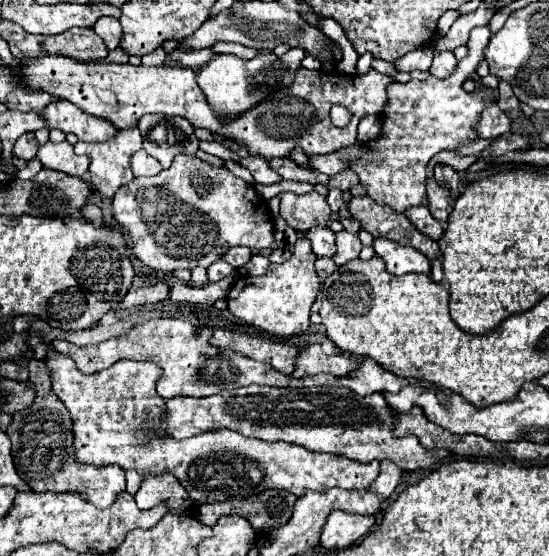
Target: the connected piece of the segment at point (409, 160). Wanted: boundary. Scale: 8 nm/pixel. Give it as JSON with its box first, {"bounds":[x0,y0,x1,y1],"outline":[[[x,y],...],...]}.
{"bounds":[350,26,495,212],"outline":[[[488,26],[474,28],[470,32],[470,40],[466,44],[468,46],[468,56],[458,62],[456,70],[446,80],[438,80],[436,76],[428,76],[426,80],[410,80],[408,84],[400,84],[400,82],[390,84],[388,104],[386,104],[386,108],[380,116],[382,118],[382,136],[374,142],[360,144],[362,156],[350,162],[352,170],[360,178],[360,184],[366,188],[366,194],[374,202],[378,202],[382,206],[390,206],[396,212],[404,212],[410,206],[422,204],[424,198],[426,198],[426,166],[428,166],[430,158],[434,154],[438,154],[440,150],[456,150],[456,146],[460,142],[478,138],[478,134],[474,132],[474,122],[478,120],[484,104],[495,100],[495,95],[490,90],[474,91],[472,93],[464,92],[462,84],[464,84],[464,80],[474,76],[478,64],[484,60],[484,50],[486,50],[488,40],[490,40]]]}

